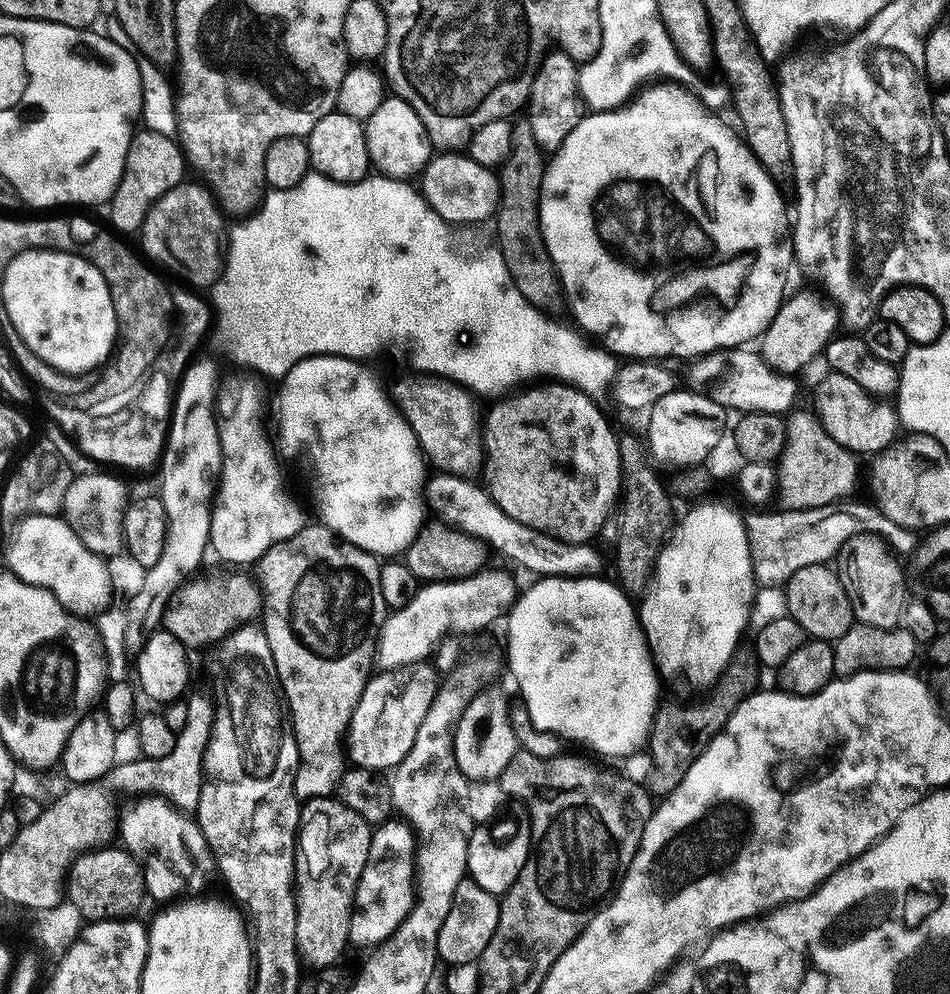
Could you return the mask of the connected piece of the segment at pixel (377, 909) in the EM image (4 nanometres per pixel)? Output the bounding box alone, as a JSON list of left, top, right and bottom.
[348,818,416,950]

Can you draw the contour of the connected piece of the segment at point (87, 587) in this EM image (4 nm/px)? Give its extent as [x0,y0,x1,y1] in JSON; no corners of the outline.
[7,515,112,618]

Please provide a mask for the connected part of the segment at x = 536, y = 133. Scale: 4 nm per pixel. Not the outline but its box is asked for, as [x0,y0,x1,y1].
[526,51,582,153]

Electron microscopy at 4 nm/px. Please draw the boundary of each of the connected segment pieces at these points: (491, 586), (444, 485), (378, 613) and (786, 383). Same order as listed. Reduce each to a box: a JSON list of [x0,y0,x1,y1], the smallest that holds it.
[[400,567,518,666],[425,473,604,577],[254,522,390,802],[689,346,796,414]]

